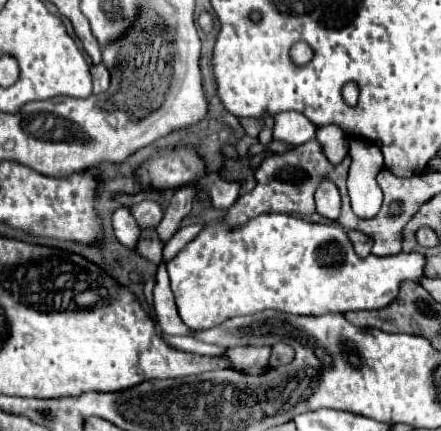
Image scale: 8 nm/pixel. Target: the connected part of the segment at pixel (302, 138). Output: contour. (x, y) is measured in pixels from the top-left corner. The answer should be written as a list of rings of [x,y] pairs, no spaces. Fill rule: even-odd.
[[[284,111],[274,117],[274,139],[298,147],[316,137],[316,127],[296,111]]]

